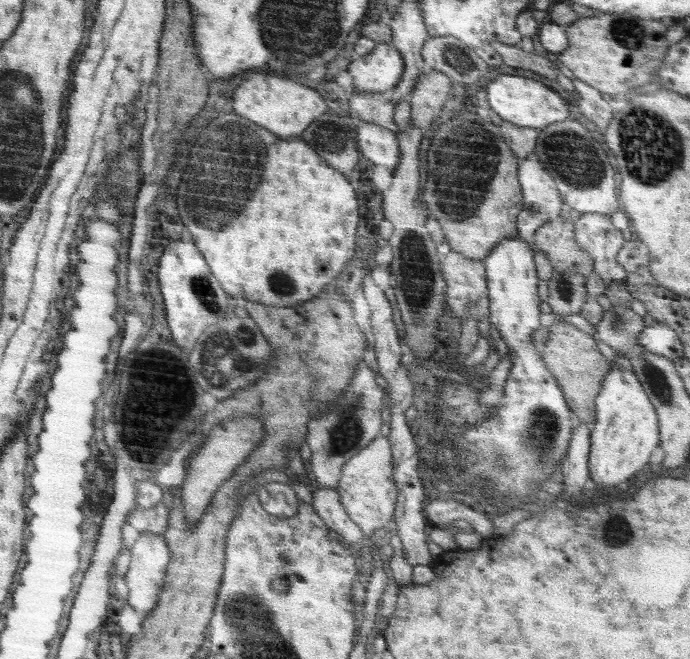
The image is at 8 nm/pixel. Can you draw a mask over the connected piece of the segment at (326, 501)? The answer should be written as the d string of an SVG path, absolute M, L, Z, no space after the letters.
M318 487L313 493L312 504L320 518L326 521L334 532L342 536L346 544L351 544L357 550L362 546L363 531L355 521L348 517L336 487Z

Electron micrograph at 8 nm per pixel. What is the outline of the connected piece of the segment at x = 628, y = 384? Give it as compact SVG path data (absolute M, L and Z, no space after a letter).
M619 355L596 397L595 420L591 424L589 478L596 487L618 486L640 472L658 446L658 417L644 387L633 371L631 361Z

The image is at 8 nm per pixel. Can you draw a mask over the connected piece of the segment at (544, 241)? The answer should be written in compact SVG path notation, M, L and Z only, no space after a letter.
M560 216L554 220L549 220L535 232L536 250L541 250L547 256L553 268L573 270L578 274L583 274L587 278L593 271L593 258L576 244L574 238L574 223L562 219Z

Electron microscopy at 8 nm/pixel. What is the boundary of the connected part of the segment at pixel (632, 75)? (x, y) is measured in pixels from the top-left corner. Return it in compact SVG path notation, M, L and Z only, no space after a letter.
M608 13L582 18L565 30L568 46L566 50L553 56L554 59L569 68L578 80L611 96L627 93L635 87L650 83L650 72L658 68L658 62L663 64L668 52L668 44L664 40L664 22L643 19L632 13Z

